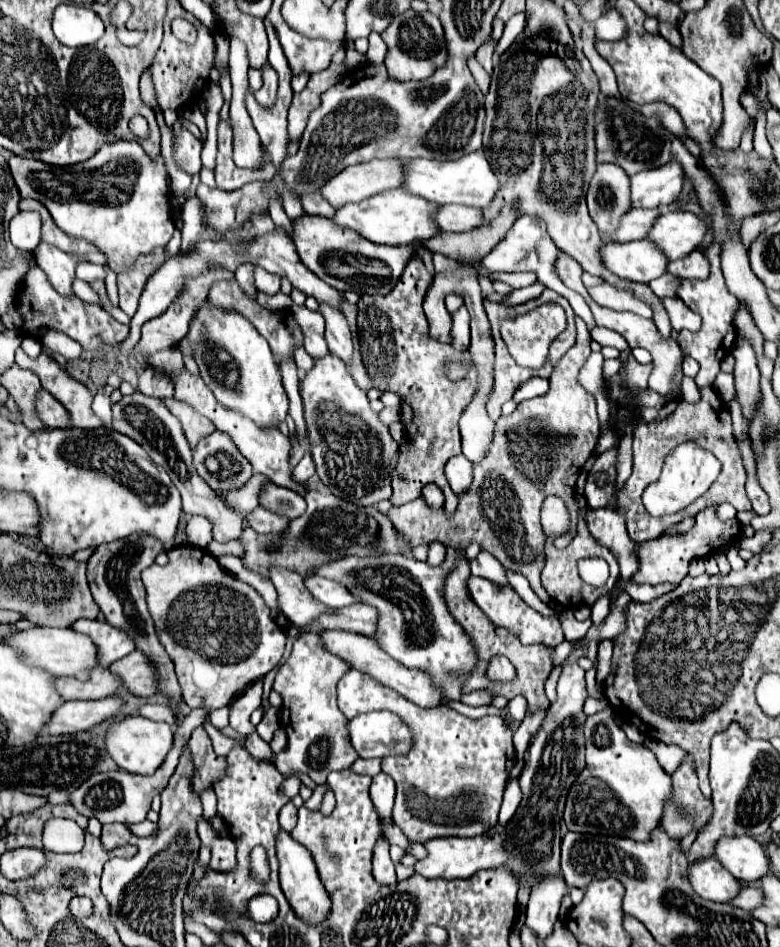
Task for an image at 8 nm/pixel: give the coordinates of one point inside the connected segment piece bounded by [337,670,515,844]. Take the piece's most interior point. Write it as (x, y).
(452, 755)

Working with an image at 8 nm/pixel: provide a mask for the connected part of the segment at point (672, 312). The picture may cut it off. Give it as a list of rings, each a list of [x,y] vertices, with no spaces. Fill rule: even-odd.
[[[663,298],[663,306],[669,314],[671,326],[673,330],[699,330],[701,328],[701,318],[697,318],[697,314],[693,314],[679,298]]]

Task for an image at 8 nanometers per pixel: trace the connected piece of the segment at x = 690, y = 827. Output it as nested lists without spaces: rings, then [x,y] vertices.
[[[687,754],[683,758],[683,762],[679,764],[679,768],[671,774],[671,782],[673,782],[673,794],[665,800],[665,808],[663,808],[663,816],[661,816],[659,826],[669,834],[669,838],[681,840],[687,834],[701,832],[707,826],[707,822],[713,816],[713,802],[711,802],[711,798],[705,798],[699,790],[697,772],[695,772],[691,754]]]

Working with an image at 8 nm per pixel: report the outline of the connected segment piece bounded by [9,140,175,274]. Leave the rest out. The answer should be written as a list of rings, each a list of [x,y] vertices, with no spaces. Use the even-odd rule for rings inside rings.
[[[119,140],[119,142],[111,142],[111,144],[103,144],[95,156],[91,156],[89,160],[85,162],[79,162],[79,164],[73,164],[73,166],[49,166],[45,162],[37,162],[33,158],[21,158],[21,156],[11,156],[9,158],[9,168],[11,168],[11,174],[13,174],[13,180],[21,192],[21,198],[37,198],[39,202],[45,204],[45,208],[51,212],[53,220],[57,222],[57,226],[67,232],[69,236],[79,236],[79,238],[85,238],[89,242],[93,242],[101,252],[105,252],[105,256],[109,258],[109,268],[115,272],[115,274],[123,274],[125,270],[129,270],[133,266],[133,262],[137,260],[137,256],[141,254],[149,254],[153,248],[163,248],[167,246],[167,242],[171,240],[173,232],[175,232],[175,220],[171,218],[171,190],[169,190],[169,182],[167,182],[167,170],[165,170],[165,162],[161,162],[161,154],[151,158],[145,154],[145,150],[137,144],[137,142],[127,142],[127,140]]]

